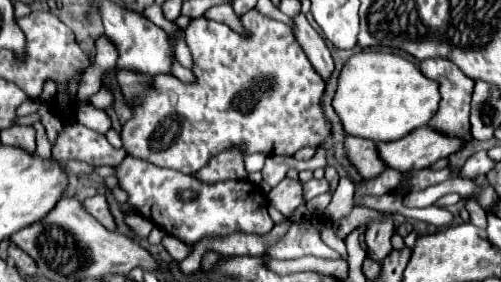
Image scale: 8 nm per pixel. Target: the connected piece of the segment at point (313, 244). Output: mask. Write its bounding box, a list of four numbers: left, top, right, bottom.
[267,222,341,260]

